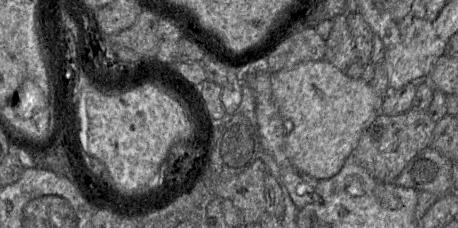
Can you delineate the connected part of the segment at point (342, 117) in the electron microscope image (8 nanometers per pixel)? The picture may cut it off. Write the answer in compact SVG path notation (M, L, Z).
M325 59L272 73L271 88L286 123L286 155L294 167L316 179L330 178L341 170L365 128L380 112L383 99L369 83L349 77Z

